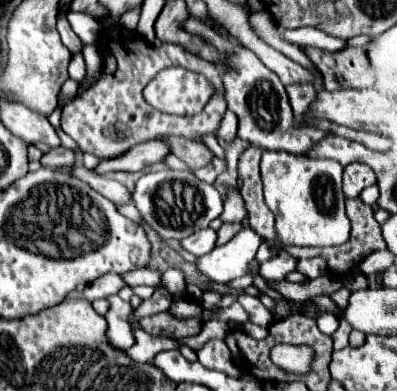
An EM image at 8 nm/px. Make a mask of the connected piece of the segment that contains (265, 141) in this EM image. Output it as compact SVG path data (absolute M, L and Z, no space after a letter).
M209 33L209 35L201 35L201 37L211 41L217 49L231 51L231 57L227 57L231 71L223 77L223 83L225 83L227 105L239 117L237 135L241 139L249 141L251 145L261 145L263 149L289 151L289 153L301 155L307 149L311 149L325 135L321 129L295 125L291 105L289 105L281 79L271 69L267 69L253 51L249 51L247 47L243 47L239 43L229 43L229 41L221 39L217 33Z

